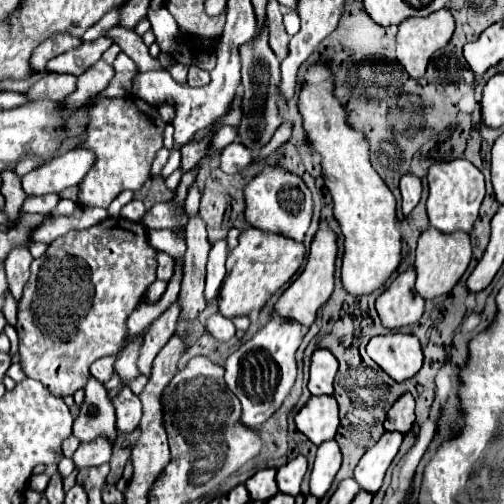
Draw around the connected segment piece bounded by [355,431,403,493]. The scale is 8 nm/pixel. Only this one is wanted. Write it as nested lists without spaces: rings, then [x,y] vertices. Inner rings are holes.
[[[385,431],[383,437],[361,457],[359,465],[355,467],[355,479],[361,485],[361,489],[375,493],[381,487],[385,471],[395,459],[401,441],[403,441],[401,433]]]

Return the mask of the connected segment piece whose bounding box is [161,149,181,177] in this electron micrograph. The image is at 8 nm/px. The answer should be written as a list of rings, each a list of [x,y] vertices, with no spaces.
[[[175,149],[175,151],[171,151],[171,157],[169,157],[167,165],[163,167],[163,173],[161,173],[161,175],[163,175],[163,177],[169,177],[179,165],[181,165],[181,151]]]

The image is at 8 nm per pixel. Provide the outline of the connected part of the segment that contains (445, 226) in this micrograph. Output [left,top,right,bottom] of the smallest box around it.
[427,157,485,233]

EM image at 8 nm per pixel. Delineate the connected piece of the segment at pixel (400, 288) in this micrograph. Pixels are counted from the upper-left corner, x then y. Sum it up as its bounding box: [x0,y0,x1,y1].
[377,269,425,329]

